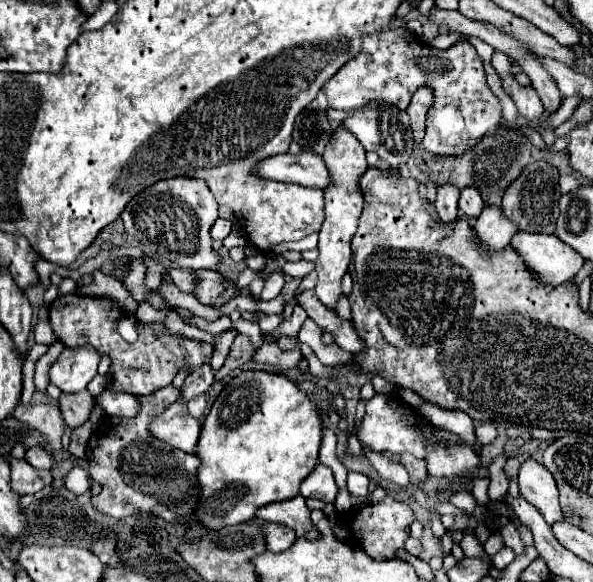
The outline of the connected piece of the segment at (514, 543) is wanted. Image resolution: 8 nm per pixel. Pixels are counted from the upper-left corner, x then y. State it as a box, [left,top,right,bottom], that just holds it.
[500,523,524,555]

